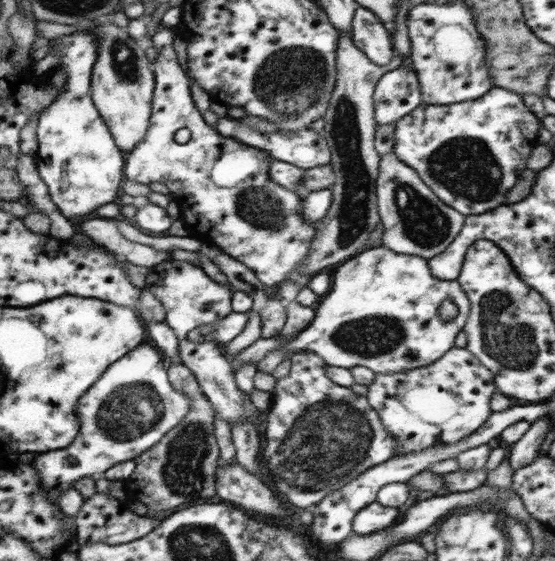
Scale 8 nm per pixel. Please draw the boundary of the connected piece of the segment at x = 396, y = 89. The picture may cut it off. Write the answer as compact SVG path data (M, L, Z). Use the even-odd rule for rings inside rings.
M397 67L378 80L374 91L375 118L379 125L397 122L422 102L414 68Z

